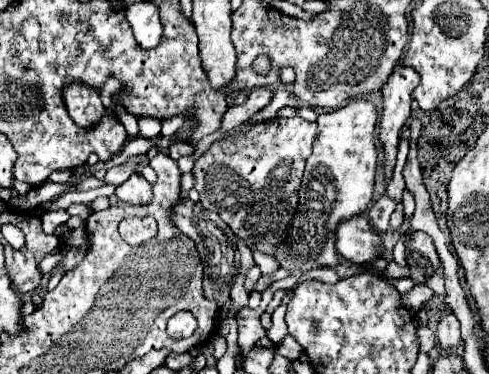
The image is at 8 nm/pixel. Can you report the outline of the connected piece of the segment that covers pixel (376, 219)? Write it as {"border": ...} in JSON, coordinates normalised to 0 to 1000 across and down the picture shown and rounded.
{"border":[[[783,521],[757,559],[757,591],[769,618],[793,618],[793,586],[810,559],[810,537],[793,537],[793,524]]]}

